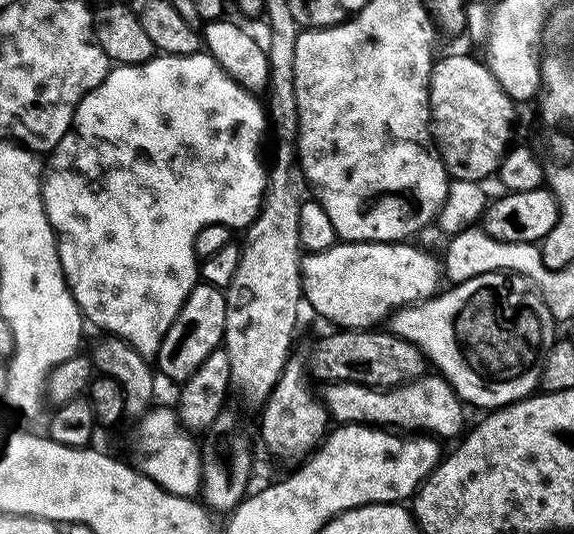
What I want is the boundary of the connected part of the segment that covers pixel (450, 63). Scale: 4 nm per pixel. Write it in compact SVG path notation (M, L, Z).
M448 55L445 59L437 58L432 65L432 76L428 82L428 100L432 106L432 122L434 124L434 135L438 140L438 146L441 154L444 156L447 165L449 176L453 180L461 179L462 181L481 182L486 180L487 175L495 176L500 169L500 161L508 154L512 139L512 126L516 123L517 104L509 95L502 89L502 85L498 85L498 81L492 75L492 70L489 69L487 62L475 59L472 55Z

